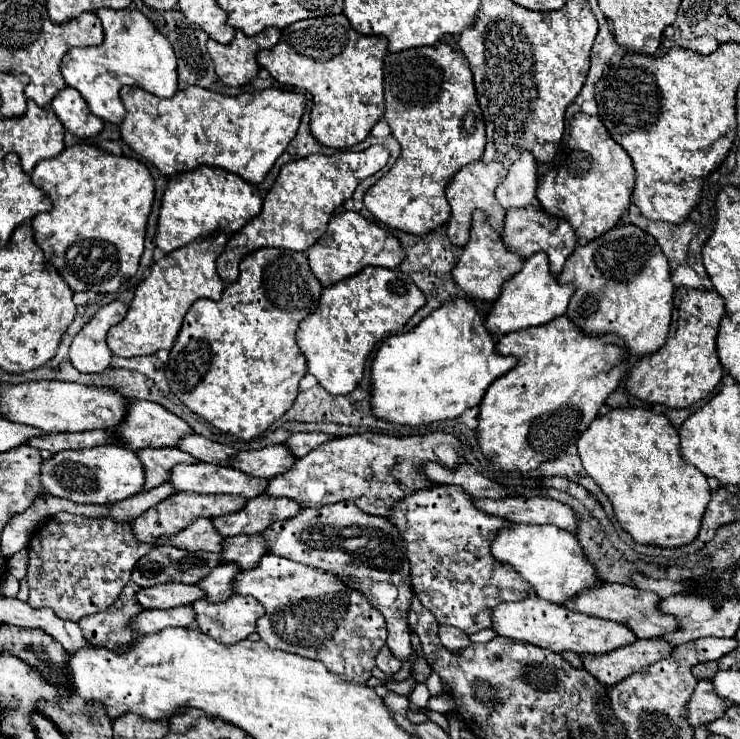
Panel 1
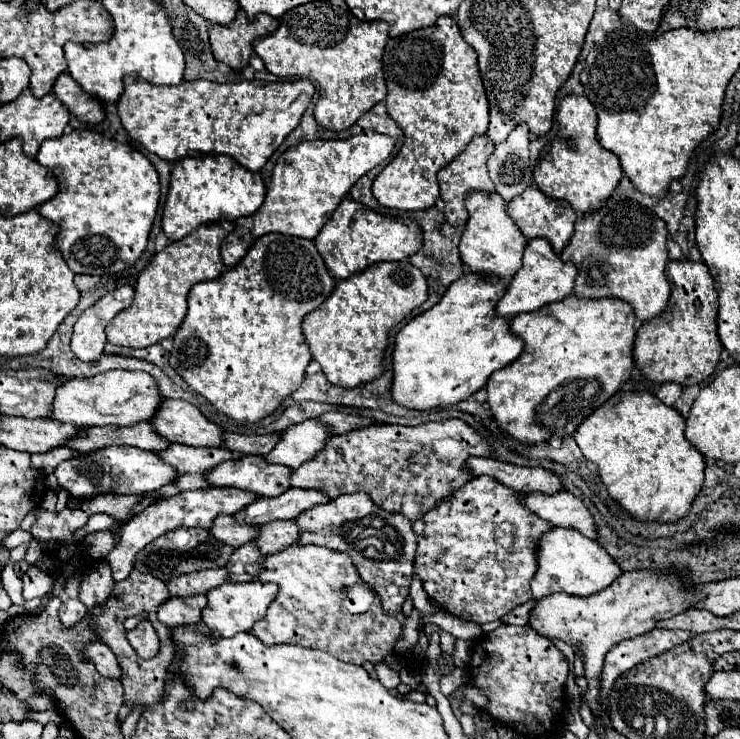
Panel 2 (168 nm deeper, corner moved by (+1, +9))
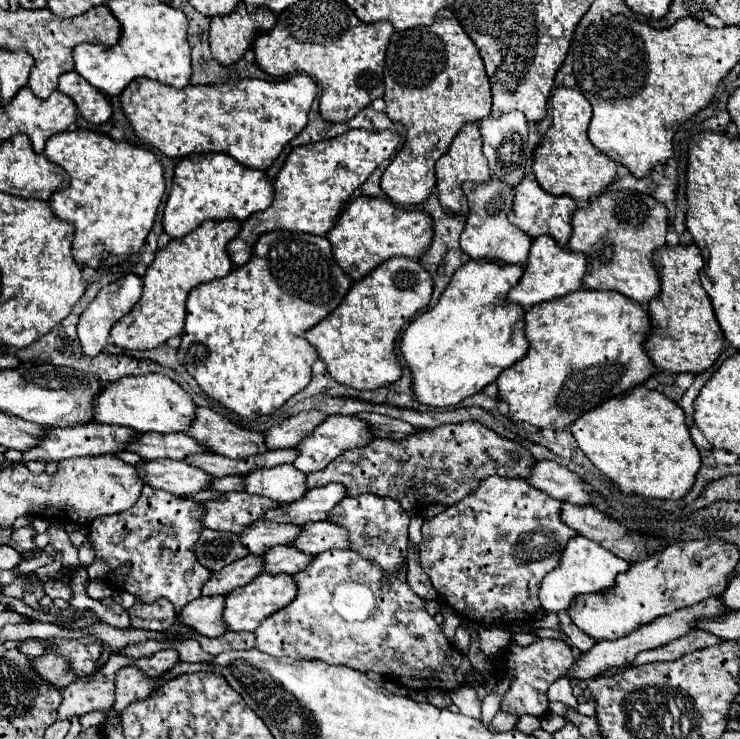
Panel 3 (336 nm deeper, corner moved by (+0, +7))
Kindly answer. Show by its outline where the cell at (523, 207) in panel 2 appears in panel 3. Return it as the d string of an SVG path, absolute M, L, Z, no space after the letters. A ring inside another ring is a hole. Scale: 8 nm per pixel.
M524 178L522 184L518 184L518 188L516 188L514 206L508 214L508 220L532 238L548 234L556 240L558 246L564 248L570 240L570 234L572 234L572 214L574 214L574 210L576 210L576 202L570 196L552 196L552 194L544 192L536 180Z

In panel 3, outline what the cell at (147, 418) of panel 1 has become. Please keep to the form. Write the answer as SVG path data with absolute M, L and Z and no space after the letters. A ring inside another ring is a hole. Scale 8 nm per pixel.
M210 408L196 410L196 418L186 428L186 434L208 452L216 452L226 458L246 458L266 452L262 434L244 430Z

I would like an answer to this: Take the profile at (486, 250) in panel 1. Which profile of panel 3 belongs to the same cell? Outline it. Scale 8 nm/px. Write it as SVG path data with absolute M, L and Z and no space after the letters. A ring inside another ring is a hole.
M490 180L486 184L464 184L464 194L468 200L468 220L464 226L464 232L460 236L460 248L464 254L468 254L472 260L492 260L500 264L526 264L528 250L532 246L532 238L526 236L520 228L514 228L514 224L508 222L506 214L512 208L514 190L508 184L502 184L500 180Z

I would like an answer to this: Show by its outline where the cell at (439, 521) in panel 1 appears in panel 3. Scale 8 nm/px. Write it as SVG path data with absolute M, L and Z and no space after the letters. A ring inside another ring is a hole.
M488 476L480 486L464 496L462 502L446 508L434 518L422 524L422 544L420 544L420 566L430 576L434 590L444 604L464 616L468 622L500 626L518 620L530 620L538 610L538 584L542 578L558 564L558 556L566 546L566 540L574 536L558 512L560 500L538 492L522 478L502 478Z

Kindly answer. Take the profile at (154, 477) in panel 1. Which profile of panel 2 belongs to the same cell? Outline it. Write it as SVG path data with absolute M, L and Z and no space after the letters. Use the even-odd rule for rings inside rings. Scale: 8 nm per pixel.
M171 444L167 450L159 452L159 456L167 464L171 464L179 474L187 474L187 472L205 474L205 470L213 470L213 466L225 460L241 458L245 454L233 454L227 448L193 448L185 444Z

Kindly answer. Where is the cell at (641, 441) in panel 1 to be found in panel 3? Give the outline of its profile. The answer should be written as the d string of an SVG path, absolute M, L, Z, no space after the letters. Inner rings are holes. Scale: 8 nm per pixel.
M640 384L618 398L610 398L586 416L580 416L570 430L586 458L610 478L622 494L680 500L694 486L700 470L700 452L690 438L684 410L658 390L648 390Z

